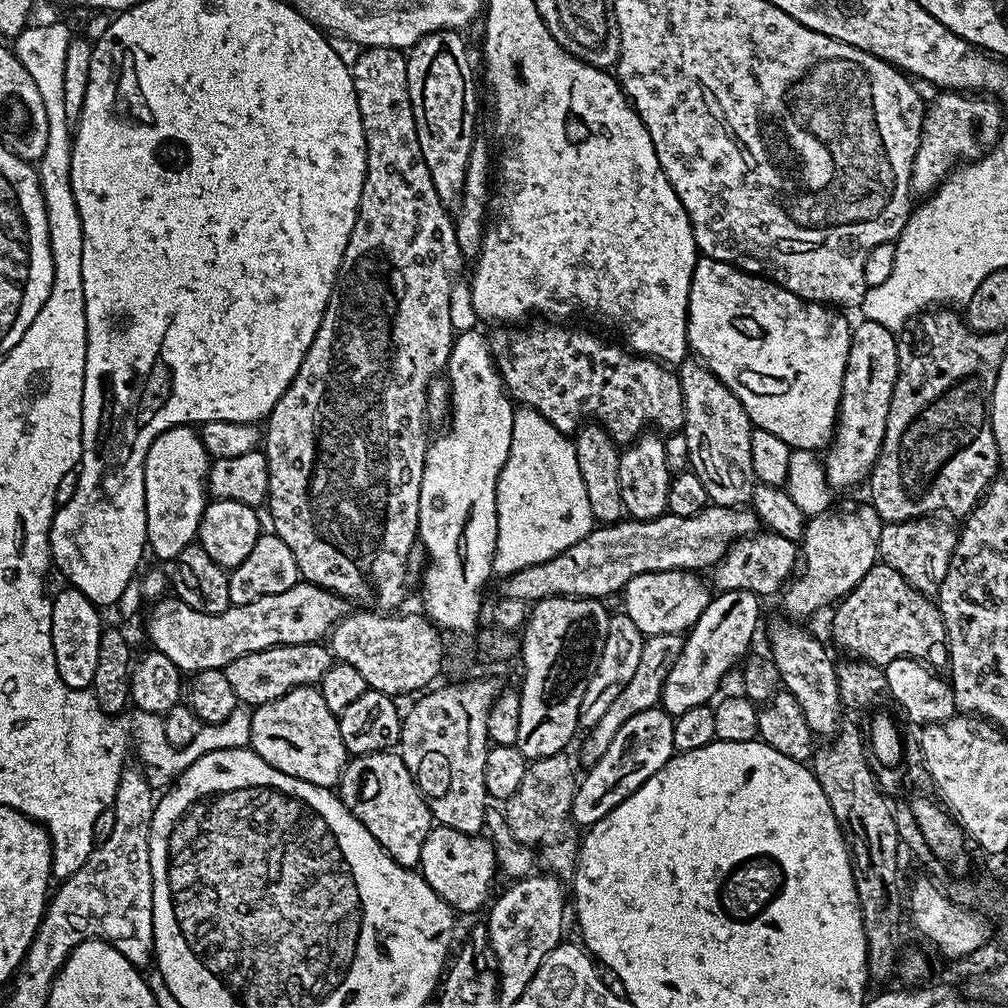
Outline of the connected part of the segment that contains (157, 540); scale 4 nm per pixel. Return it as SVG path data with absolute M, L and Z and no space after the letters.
M192 426L171 428L158 438L150 446L144 463L144 493L146 494L146 530L148 531L147 547L160 560L171 562L175 560L182 550L186 550L188 544L193 543L200 535L200 523L204 513L204 505L209 503L208 494L208 470L210 457L202 446L199 431Z

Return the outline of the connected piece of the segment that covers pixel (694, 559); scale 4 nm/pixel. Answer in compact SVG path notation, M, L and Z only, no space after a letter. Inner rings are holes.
M709 506L702 510L702 514L694 514L694 518L678 518L671 514L659 516L657 520L625 518L615 524L593 527L586 538L574 542L574 546L570 546L562 554L503 577L499 581L499 595L505 600L523 600L528 606L551 596L605 598L604 596L610 595L611 592L619 593L626 586L626 582L630 582L630 578L638 578L638 574L711 569L726 555L733 544L746 539L747 536L757 535L760 527L760 519L747 507L717 508Z

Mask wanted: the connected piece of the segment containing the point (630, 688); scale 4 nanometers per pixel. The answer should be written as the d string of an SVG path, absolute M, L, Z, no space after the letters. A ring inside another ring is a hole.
M676 633L674 635L654 635L647 637L642 648L642 658L638 658L638 667L634 669L634 674L630 677L630 682L626 682L626 686L622 690L622 694L618 694L618 698L614 698L614 702L610 702L610 707L606 710L606 714L602 714L602 718L598 718L598 722L587 733L588 736L584 740L584 745L580 748L579 763L584 766L591 766L598 762L606 753L606 748L610 746L610 742L614 739L614 734L621 729L624 722L639 714L644 710L650 710L660 704L660 695L662 694L662 686L666 682L666 678L670 674L670 670L674 666L674 662L678 662L678 658L684 649L685 637Z

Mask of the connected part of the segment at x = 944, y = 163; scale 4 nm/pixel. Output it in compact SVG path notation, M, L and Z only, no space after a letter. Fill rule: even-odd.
M951 90L936 94L924 114L924 129L920 132L920 145L912 167L913 193L935 192L941 181L957 166L965 162L975 162L981 156L988 155L1002 135L1000 111L1001 105L992 98Z

